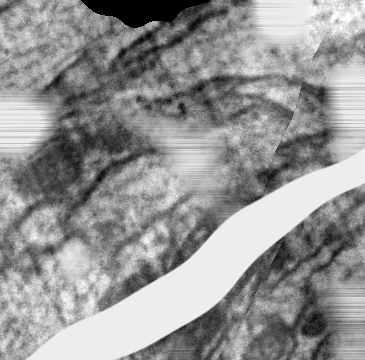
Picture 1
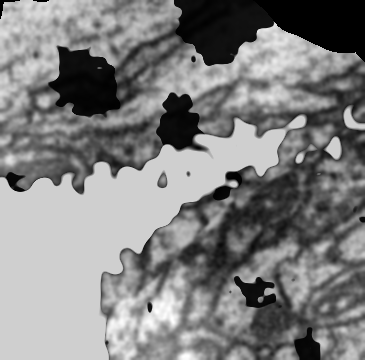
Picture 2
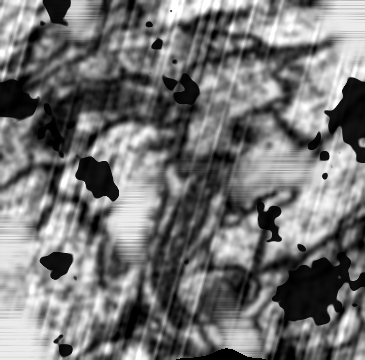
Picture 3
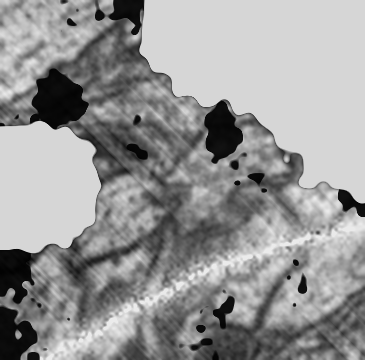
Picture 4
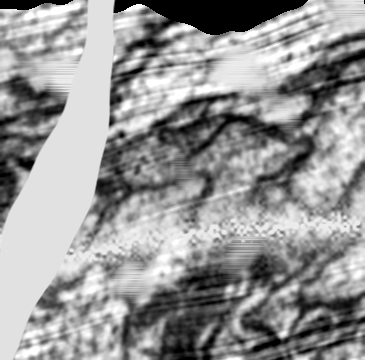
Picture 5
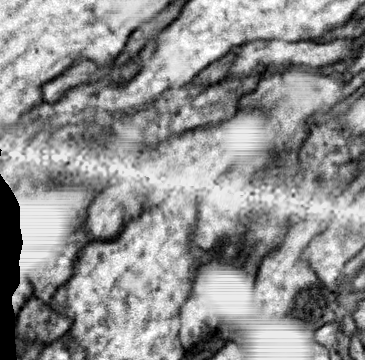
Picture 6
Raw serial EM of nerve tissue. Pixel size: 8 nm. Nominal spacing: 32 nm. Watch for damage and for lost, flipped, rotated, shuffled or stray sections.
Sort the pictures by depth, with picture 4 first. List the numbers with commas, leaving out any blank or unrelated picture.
4, 3, 1, 5, 6, 2

